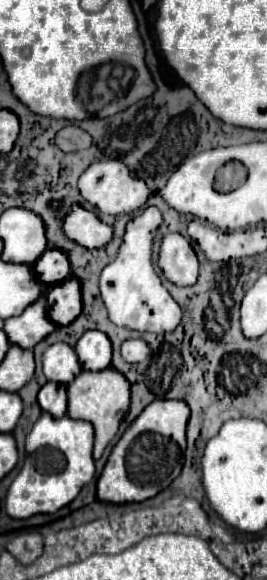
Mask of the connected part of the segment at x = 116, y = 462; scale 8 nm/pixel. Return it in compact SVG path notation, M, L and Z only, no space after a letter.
M154 400L128 426L96 482L96 496L100 502L126 504L144 502L166 490L178 478L184 464L188 406L182 400Z

